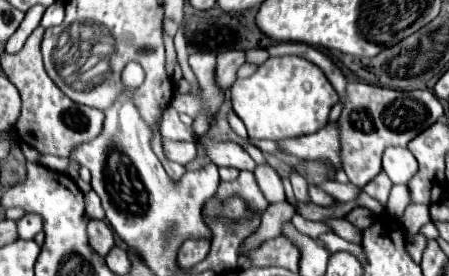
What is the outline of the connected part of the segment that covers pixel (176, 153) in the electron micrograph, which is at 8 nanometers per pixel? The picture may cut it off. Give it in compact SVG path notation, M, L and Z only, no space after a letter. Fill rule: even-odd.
M163 138L163 154L167 160L187 164L195 158L195 152L197 152L195 142L175 142L175 140Z

